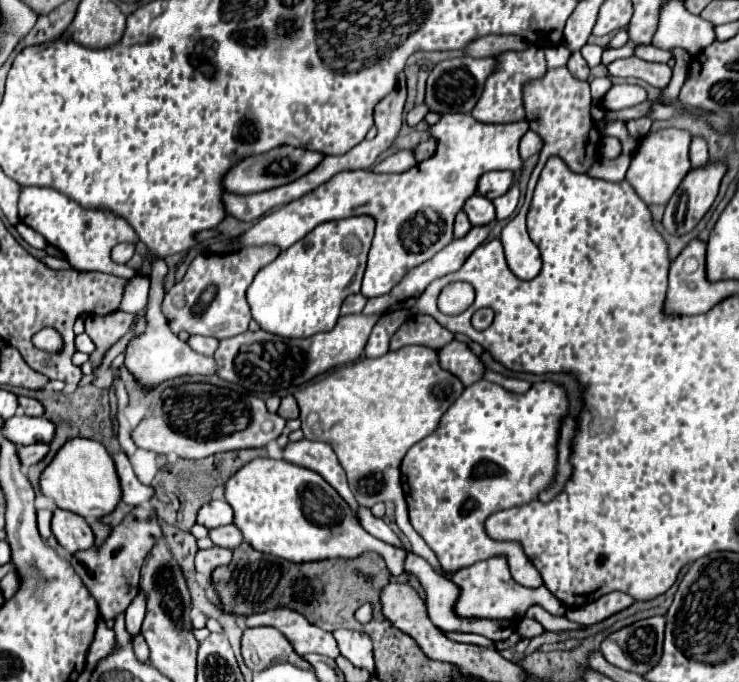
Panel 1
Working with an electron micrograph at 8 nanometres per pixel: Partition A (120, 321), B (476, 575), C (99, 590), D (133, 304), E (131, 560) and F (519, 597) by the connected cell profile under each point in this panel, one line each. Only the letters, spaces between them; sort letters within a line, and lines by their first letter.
A
B F
C E
D

